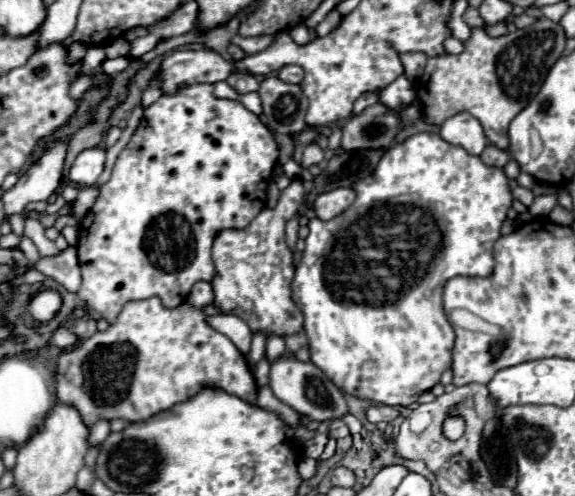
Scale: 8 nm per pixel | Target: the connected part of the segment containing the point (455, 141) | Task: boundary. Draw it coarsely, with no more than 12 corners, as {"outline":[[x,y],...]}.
{"outline":[[467,112],[447,118],[439,136],[479,156],[487,146],[479,120]]}

